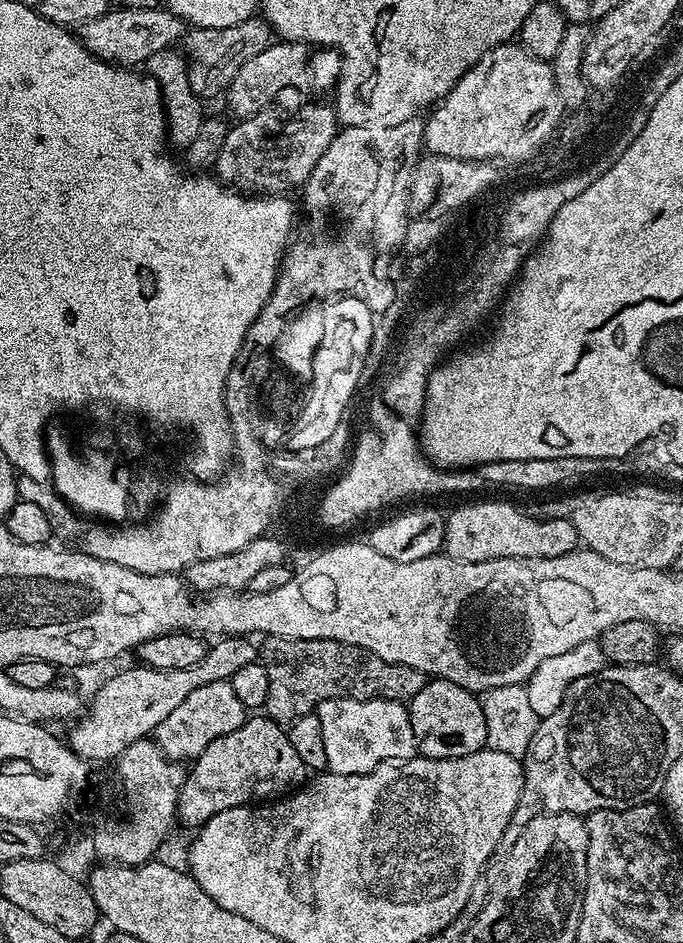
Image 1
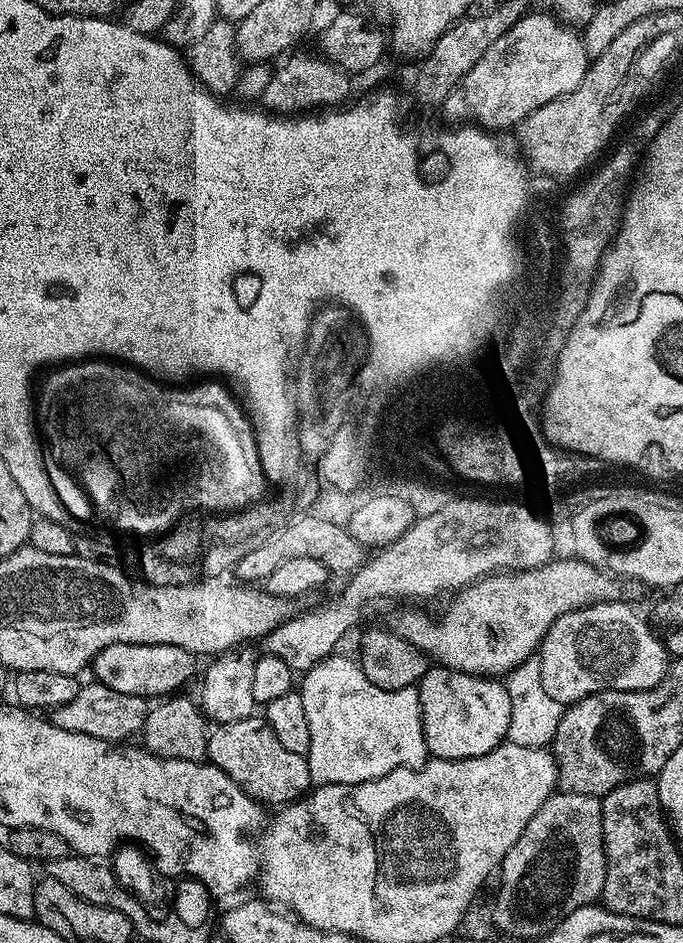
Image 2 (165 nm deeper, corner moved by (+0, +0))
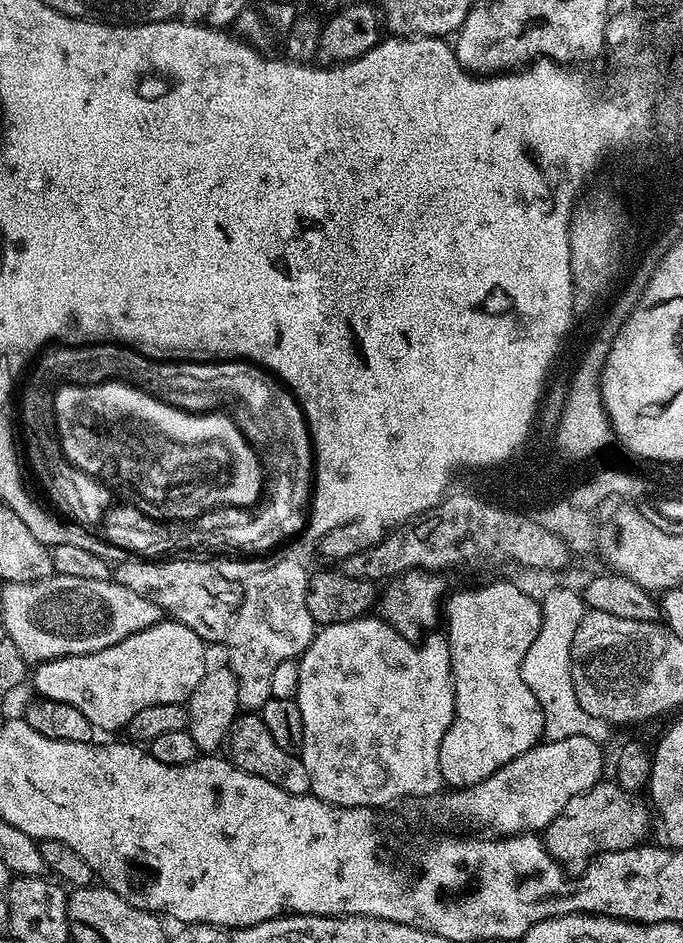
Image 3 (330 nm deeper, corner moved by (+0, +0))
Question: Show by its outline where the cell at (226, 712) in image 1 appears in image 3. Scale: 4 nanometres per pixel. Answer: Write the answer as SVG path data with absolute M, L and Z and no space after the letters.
M273 559L266 570L258 570L258 574L243 581L243 595L236 605L226 639L226 664L236 675L241 709L258 710L272 699L270 677L278 662L296 660L316 635L318 625L306 606L309 579L310 572L298 561Z

